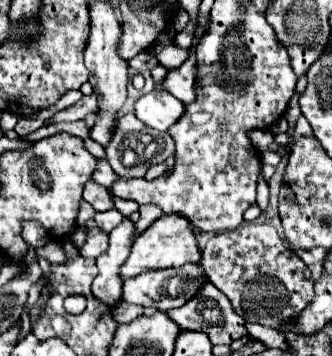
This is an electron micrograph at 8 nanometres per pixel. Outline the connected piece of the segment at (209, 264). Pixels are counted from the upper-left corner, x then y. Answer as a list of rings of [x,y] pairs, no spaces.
[[[243,224],[211,236],[201,264],[213,286],[231,300],[235,312],[247,322],[279,328],[279,324],[307,308],[315,296],[311,270],[287,248],[271,224]]]

